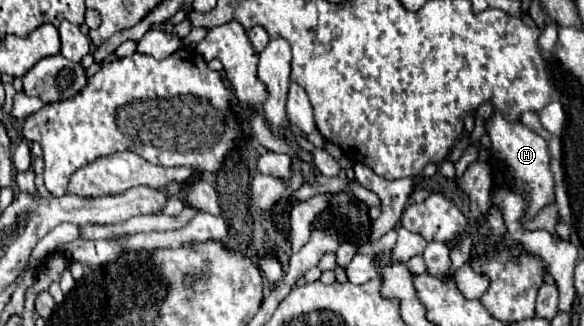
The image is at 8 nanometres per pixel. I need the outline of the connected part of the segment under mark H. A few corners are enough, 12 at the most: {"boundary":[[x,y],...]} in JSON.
{"boundary":[[498,111],[486,131],[532,219],[552,203],[548,143]]}

